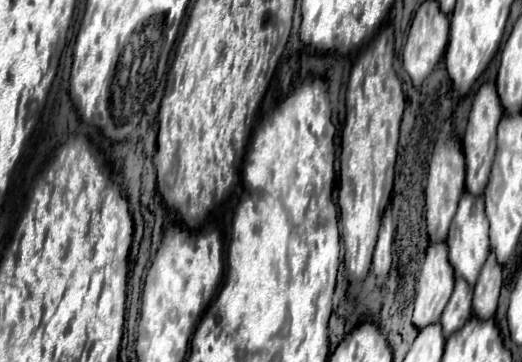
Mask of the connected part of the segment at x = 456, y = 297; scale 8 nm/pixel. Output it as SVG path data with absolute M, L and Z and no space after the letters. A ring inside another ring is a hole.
M456 276L452 298L446 304L440 318L444 336L450 336L458 328L462 328L462 324L466 324L470 316L472 316L472 288L466 284L466 280Z

